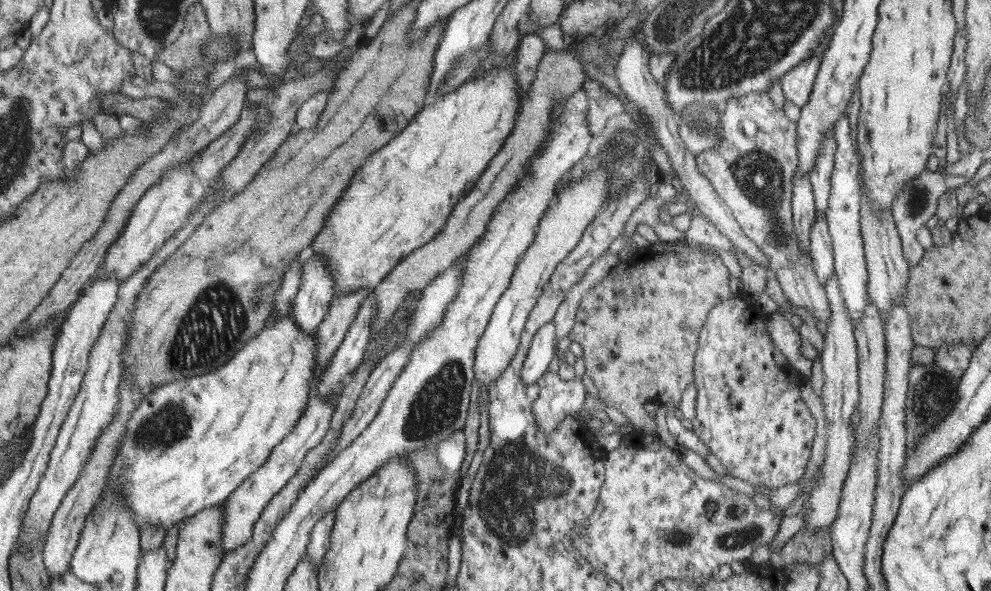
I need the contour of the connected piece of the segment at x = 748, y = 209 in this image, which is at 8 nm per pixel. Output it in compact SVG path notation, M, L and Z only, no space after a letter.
M769 92L747 94L728 100L721 108L719 120L723 141L720 146L703 150L696 155L698 169L712 182L712 187L725 205L731 209L744 234L770 258L770 268L774 272L775 279L780 283L785 298L793 305L806 308L812 316L816 317L819 322L816 327L822 336L826 336L830 313L832 313L830 302L816 277L813 259L804 255L804 249L800 249L796 226L792 220L793 176L799 164L797 122L786 116L783 107L774 106Z

